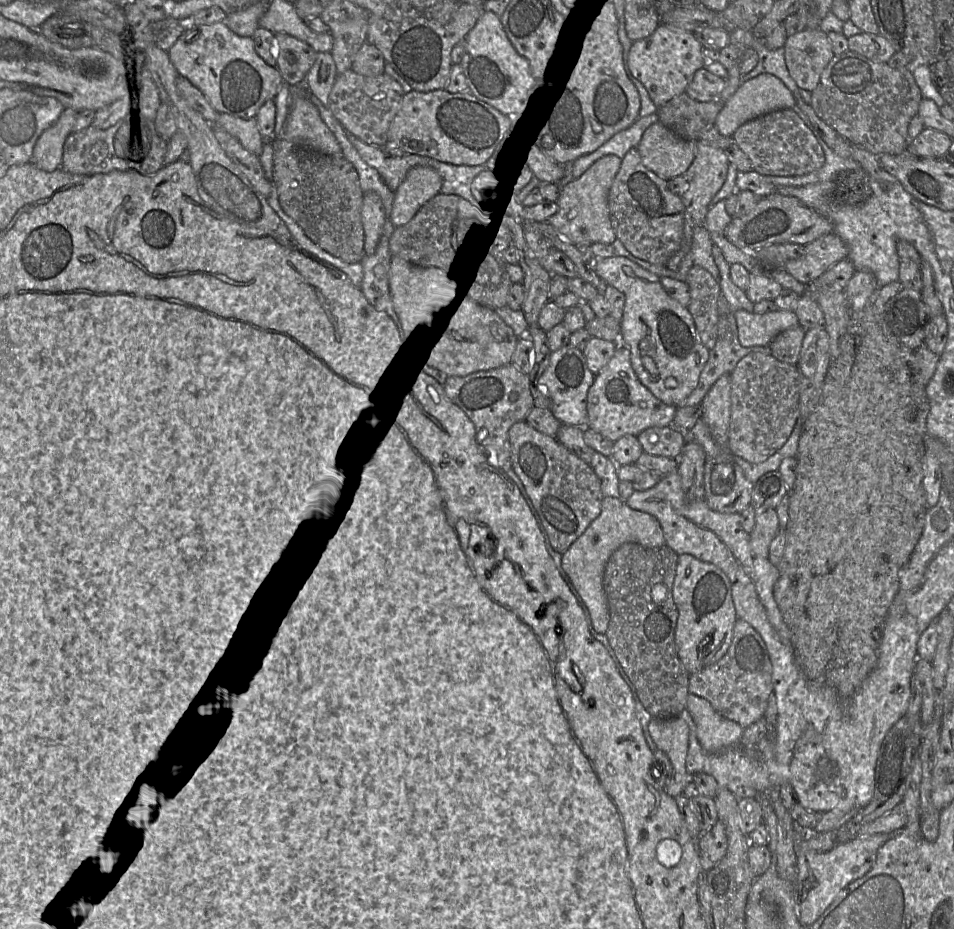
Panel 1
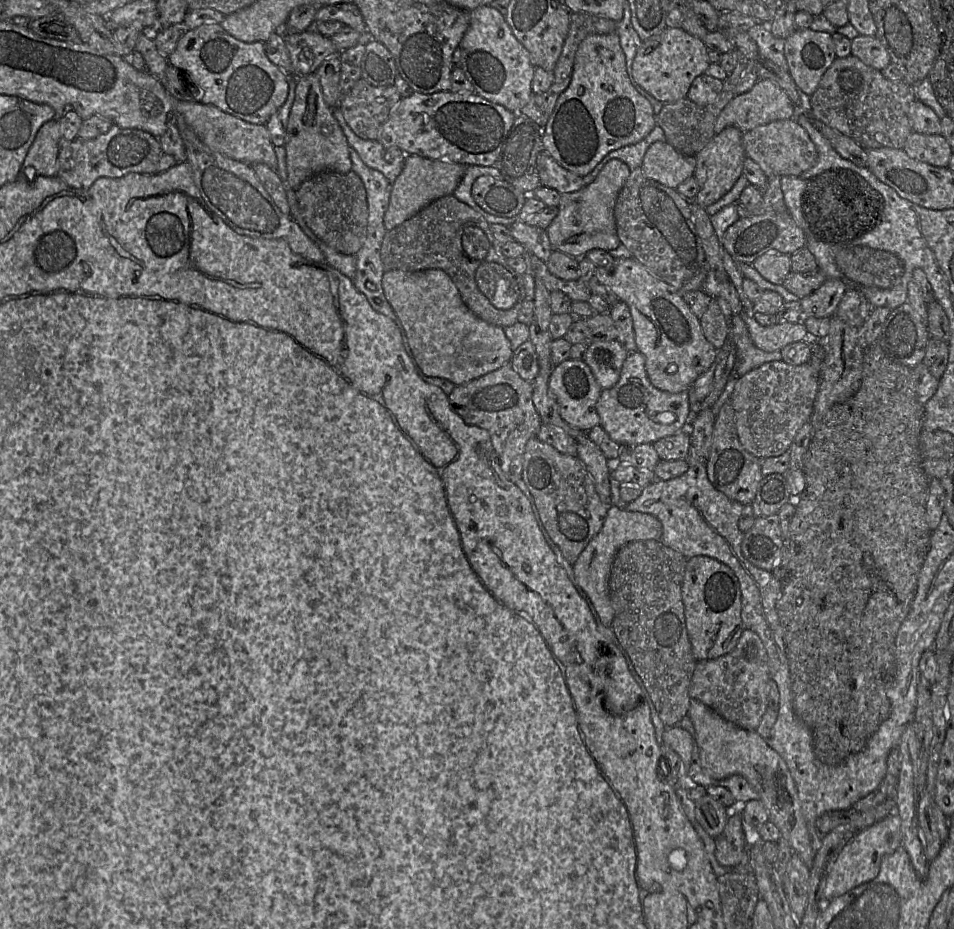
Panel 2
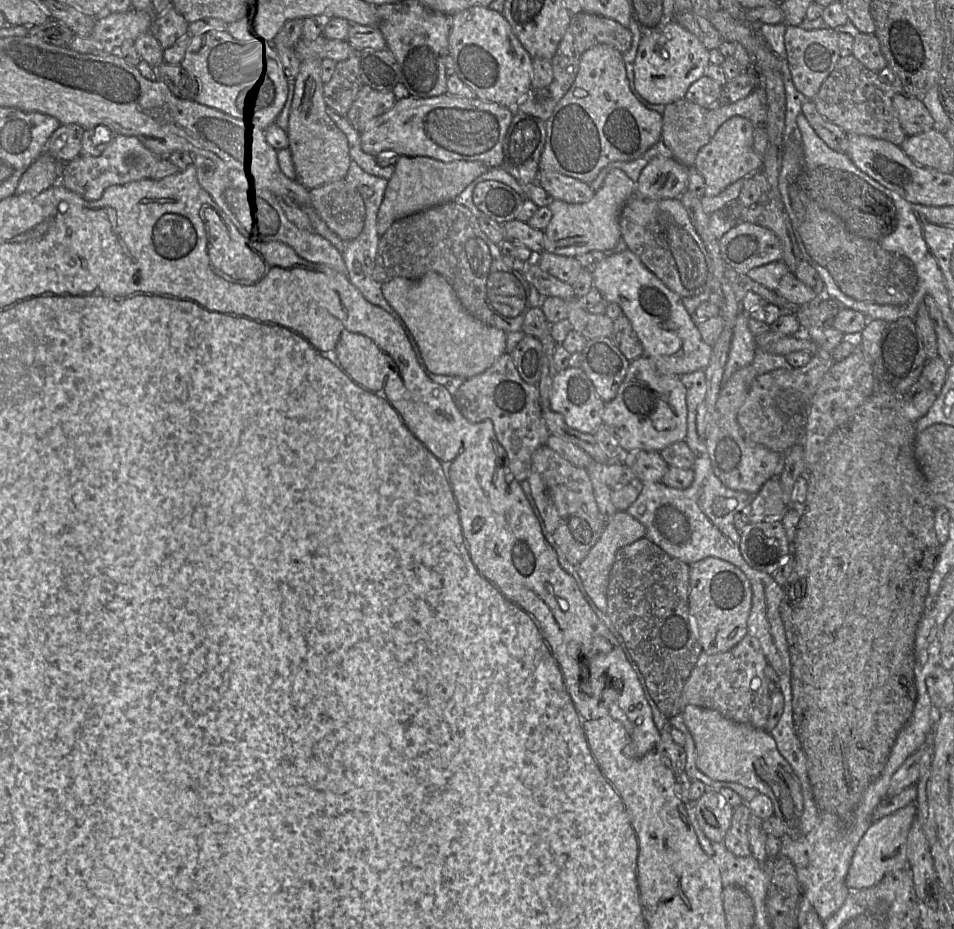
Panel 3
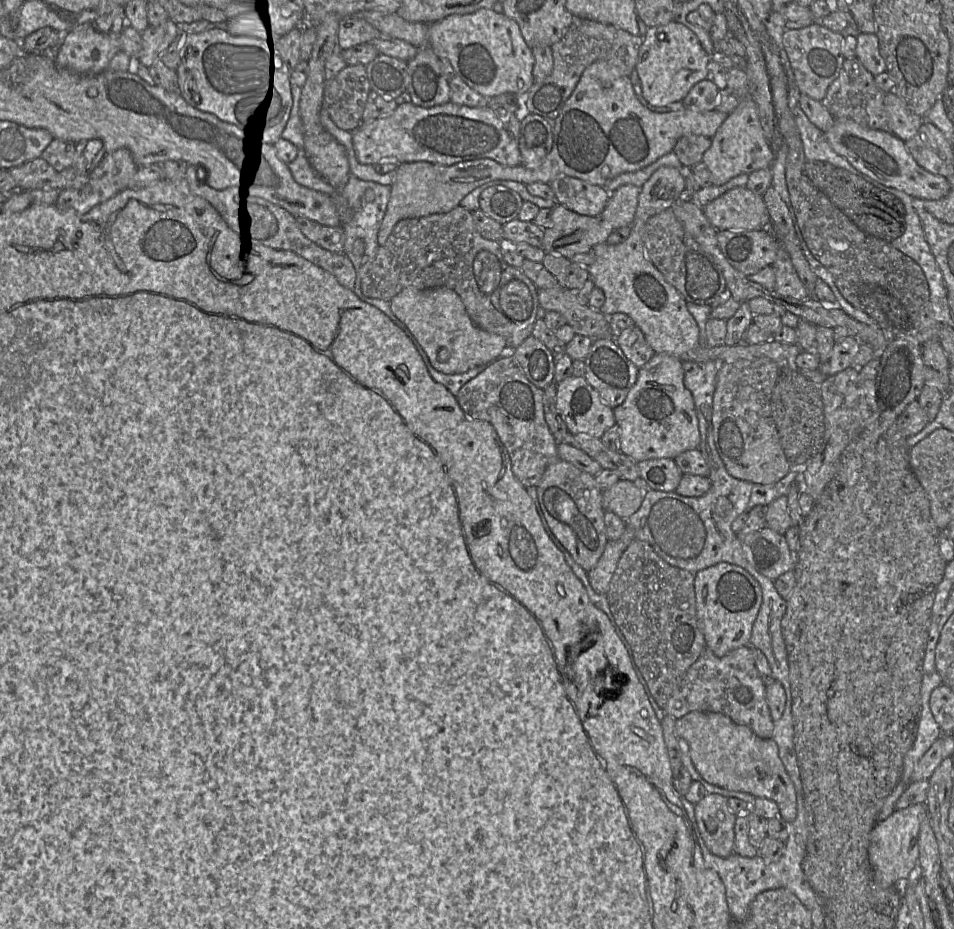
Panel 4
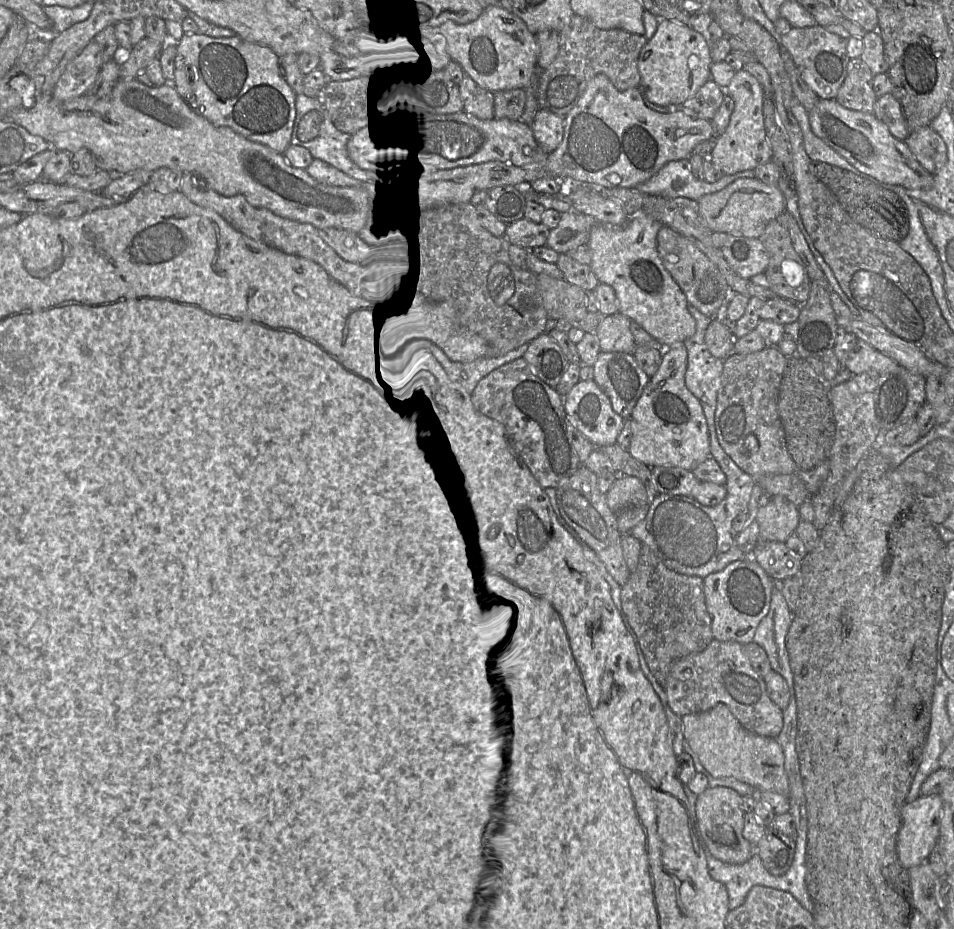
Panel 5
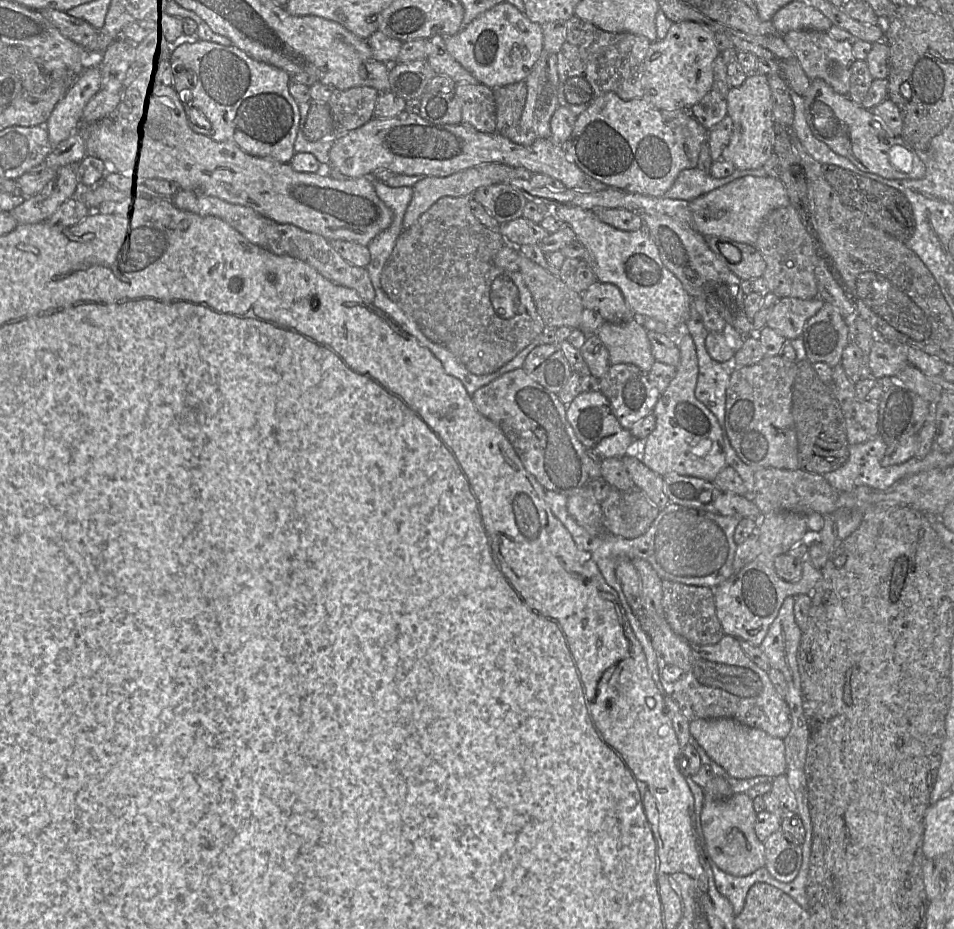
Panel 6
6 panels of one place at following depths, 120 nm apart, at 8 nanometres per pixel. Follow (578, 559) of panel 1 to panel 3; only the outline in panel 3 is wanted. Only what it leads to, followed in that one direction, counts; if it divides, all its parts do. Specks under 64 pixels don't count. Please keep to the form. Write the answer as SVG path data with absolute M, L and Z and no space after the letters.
M617 511L614 516L606 522L602 535L590 549L587 556L577 566L577 572L585 593L602 613L607 614L607 590L610 572L617 552L624 546L645 537L645 535L646 528L641 522L626 511Z

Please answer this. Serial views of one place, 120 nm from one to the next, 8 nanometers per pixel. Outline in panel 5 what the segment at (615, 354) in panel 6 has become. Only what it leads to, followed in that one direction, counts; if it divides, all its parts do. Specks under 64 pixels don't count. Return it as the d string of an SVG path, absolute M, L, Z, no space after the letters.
M614 313L599 317L592 333L599 352L618 352L633 355L636 343L630 330L630 320Z

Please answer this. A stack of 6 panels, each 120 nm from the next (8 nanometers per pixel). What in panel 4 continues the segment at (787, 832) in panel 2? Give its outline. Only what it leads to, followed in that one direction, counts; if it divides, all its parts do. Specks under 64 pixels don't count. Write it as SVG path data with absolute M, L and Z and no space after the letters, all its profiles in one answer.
M699 711L676 719L675 733L688 743L692 762L705 781L727 790L772 800L778 805L779 817L785 823L795 820L795 787L779 757L778 745L771 738L758 737L749 727L733 722L724 714Z

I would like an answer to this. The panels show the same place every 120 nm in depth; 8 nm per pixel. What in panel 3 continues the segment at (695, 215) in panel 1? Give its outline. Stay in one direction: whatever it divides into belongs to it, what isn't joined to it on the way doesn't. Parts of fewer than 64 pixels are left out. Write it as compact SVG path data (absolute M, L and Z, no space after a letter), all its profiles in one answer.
M734 116L723 123L711 140L699 150L694 167L705 179L705 197L716 196L737 180L762 169L763 156L754 150L756 126L760 125L754 125L742 116Z

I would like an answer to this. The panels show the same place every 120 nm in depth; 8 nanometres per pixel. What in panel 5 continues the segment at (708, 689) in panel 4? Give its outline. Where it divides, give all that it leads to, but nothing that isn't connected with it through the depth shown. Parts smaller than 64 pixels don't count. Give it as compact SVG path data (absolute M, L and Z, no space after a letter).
M713 639L704 650L678 659L671 665L662 688L666 693L668 708L679 717L705 712L717 704L724 704L739 723L750 732L775 739L782 730L783 710L768 697L764 679L754 670L743 651L743 646L737 642Z

